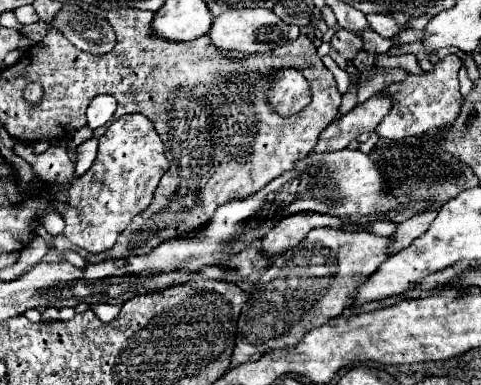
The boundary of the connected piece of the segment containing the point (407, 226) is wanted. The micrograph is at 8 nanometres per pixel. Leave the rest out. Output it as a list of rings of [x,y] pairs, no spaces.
[[[427,209],[427,211],[423,211],[423,213],[413,215],[411,219],[403,221],[403,223],[397,227],[397,233],[393,235],[393,241],[397,241],[397,249],[393,249],[393,253],[397,253],[397,251],[403,249],[403,247],[409,247],[413,239],[421,237],[421,235],[429,229],[429,225],[433,223],[435,215],[437,215],[435,209]]]

